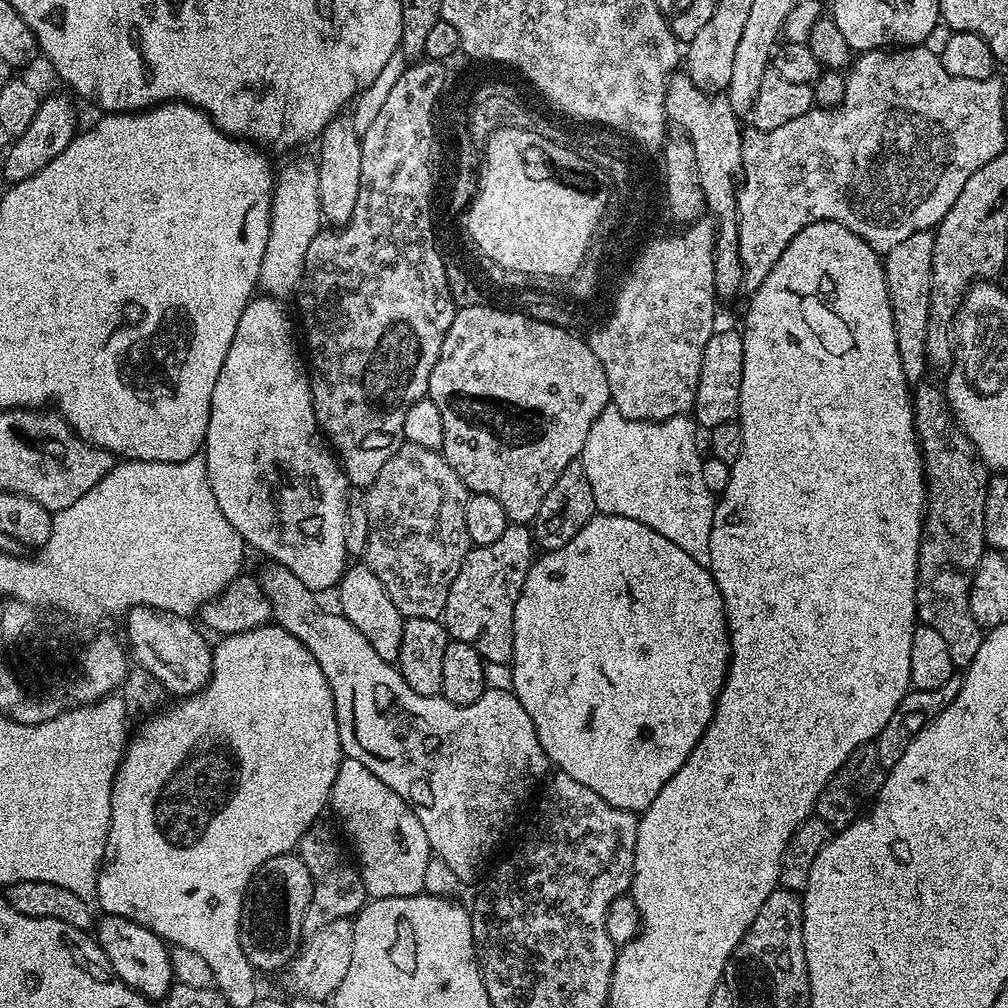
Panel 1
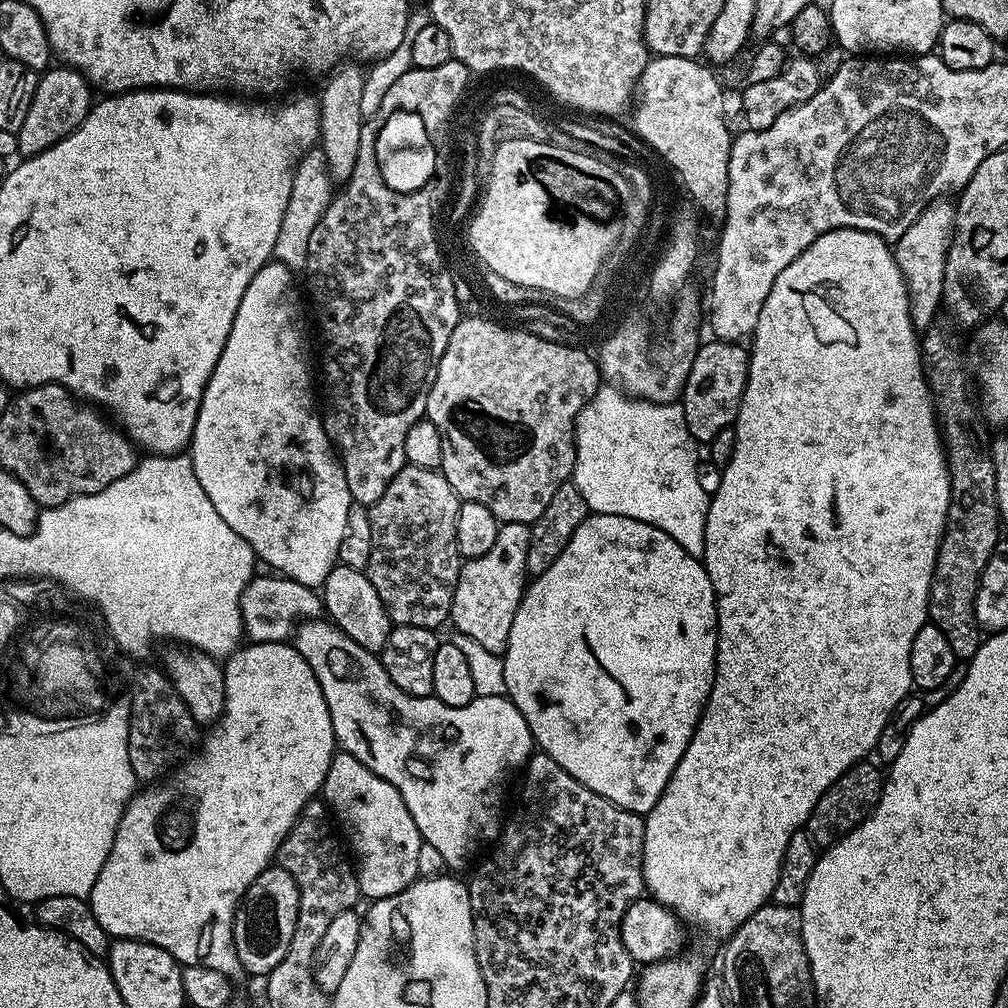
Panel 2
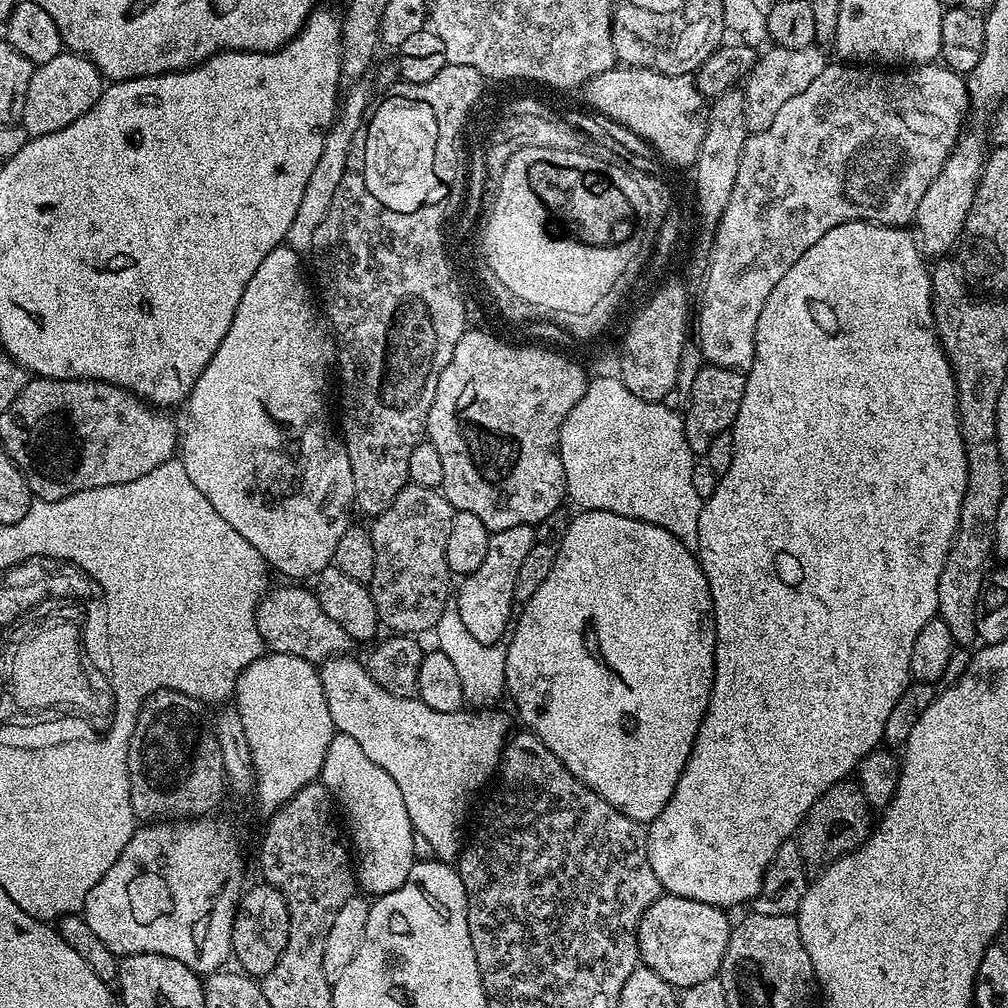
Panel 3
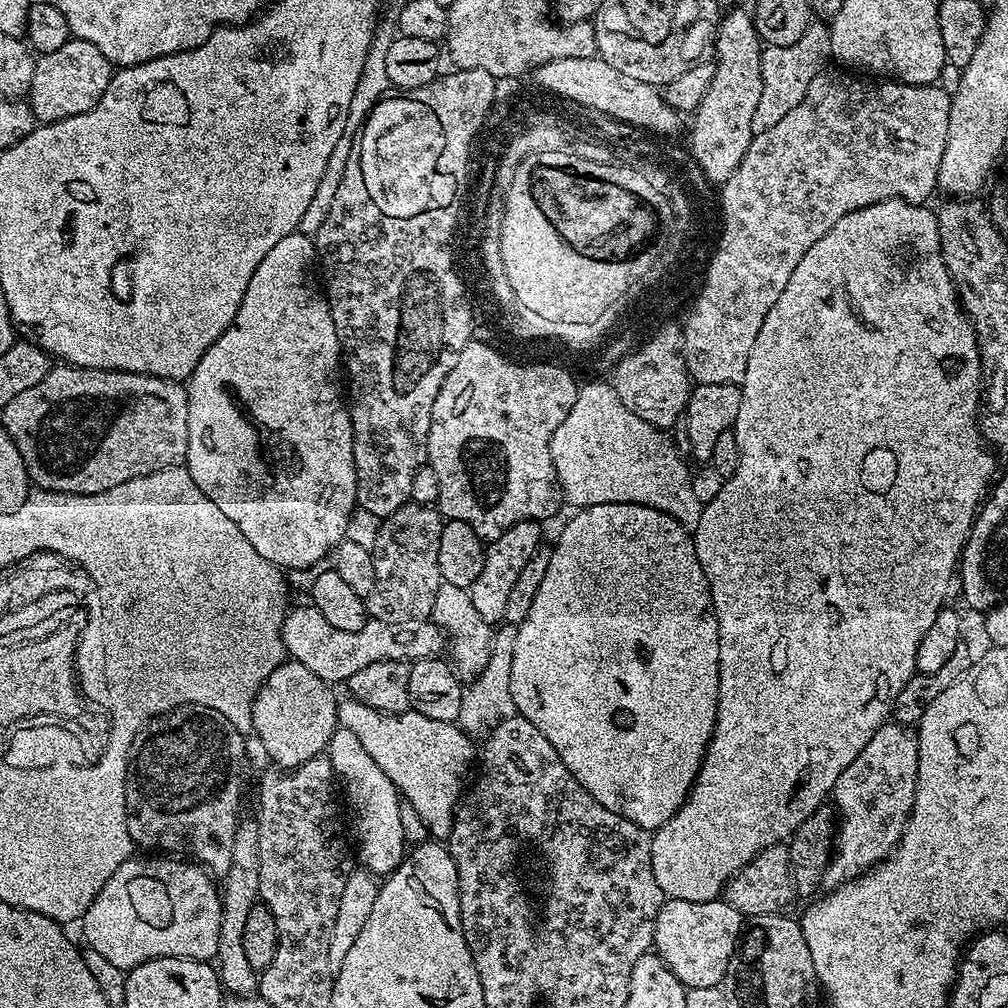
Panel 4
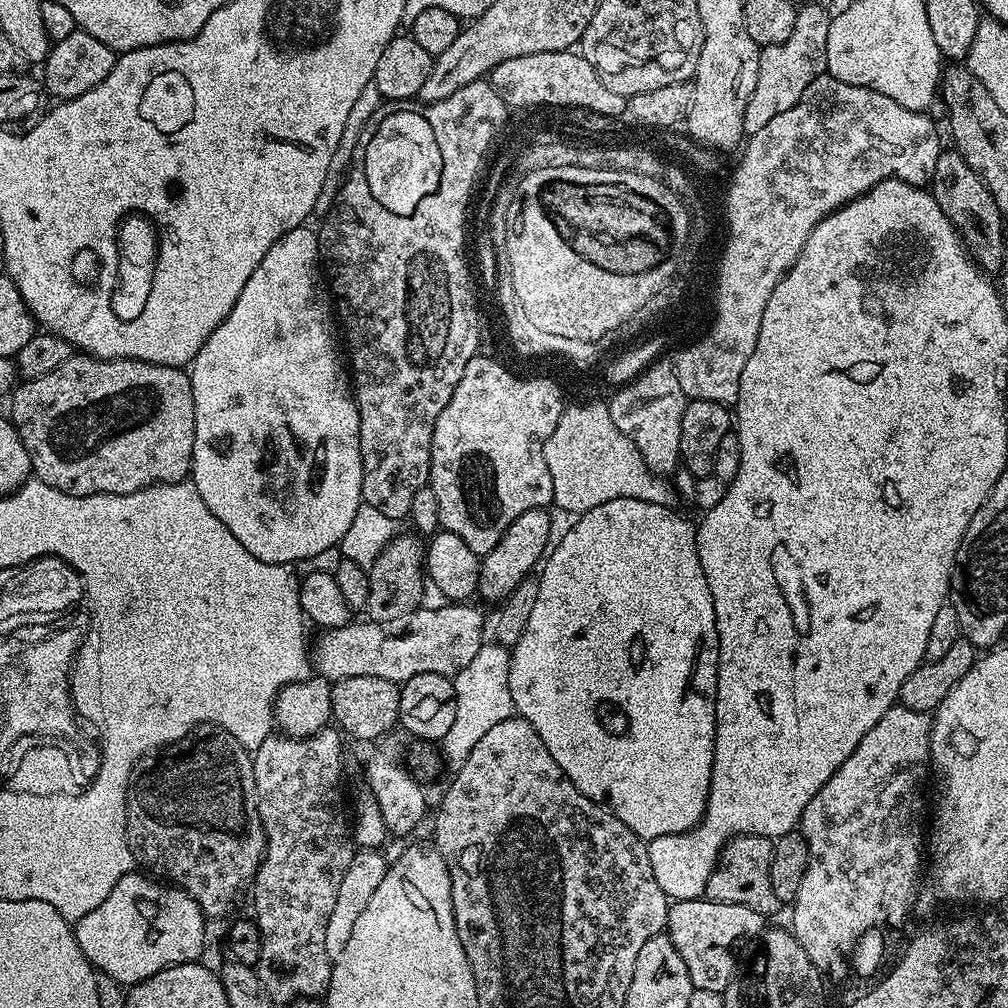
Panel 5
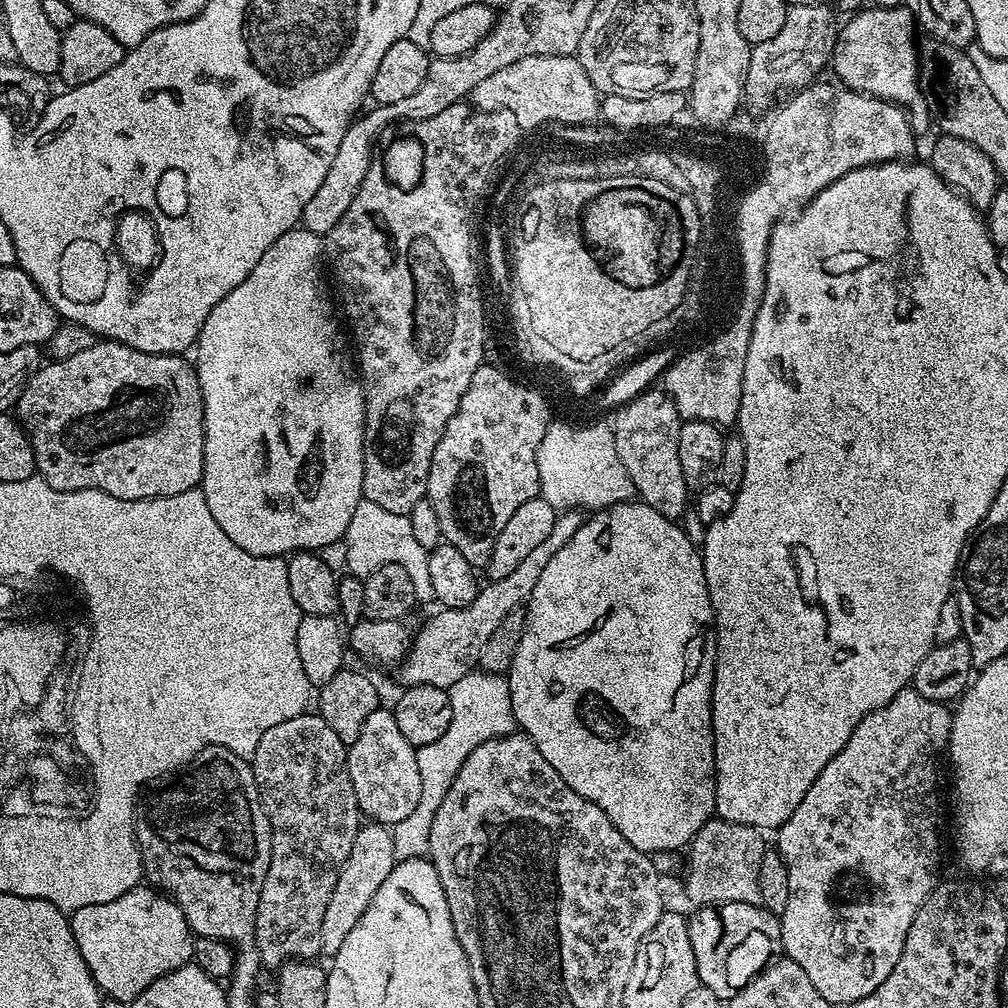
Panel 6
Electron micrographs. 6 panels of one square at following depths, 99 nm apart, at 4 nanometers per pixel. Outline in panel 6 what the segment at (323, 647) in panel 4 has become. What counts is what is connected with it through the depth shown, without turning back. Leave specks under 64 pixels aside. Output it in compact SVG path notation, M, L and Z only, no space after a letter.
M564 510L559 513L554 522L554 530L546 537L535 550L530 550L522 563L506 574L501 580L488 580L477 591L474 602L470 606L461 608L440 608L425 622L421 628L415 629L412 637L412 646L408 650L406 659L399 665L401 685L404 688L414 686L438 686L450 689L458 678L473 671L479 665L482 646L494 634L494 629L502 623L502 618L510 614L510 610L521 607L527 601L529 594L534 590L542 570L546 570L546 562L574 538L574 534L583 526L585 513L580 510Z

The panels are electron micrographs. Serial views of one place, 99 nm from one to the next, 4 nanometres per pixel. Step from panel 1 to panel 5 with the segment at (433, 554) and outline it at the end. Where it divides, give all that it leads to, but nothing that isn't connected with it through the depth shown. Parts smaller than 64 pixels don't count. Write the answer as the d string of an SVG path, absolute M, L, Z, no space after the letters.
M411 535L395 536L368 568L370 595L366 597L363 611L368 615L369 621L384 625L386 622L394 622L394 618L406 618L413 610L420 607L426 583L424 566L426 548L419 535Z

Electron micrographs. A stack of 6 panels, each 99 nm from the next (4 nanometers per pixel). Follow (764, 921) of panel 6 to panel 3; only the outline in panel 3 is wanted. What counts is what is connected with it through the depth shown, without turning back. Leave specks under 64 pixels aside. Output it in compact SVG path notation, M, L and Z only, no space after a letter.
M662 894L642 914L638 922L638 950L640 964L654 970L658 978L662 978L673 988L683 990L690 986L698 986L698 982L713 979L720 971L720 963L726 954L728 940L732 936L733 925L728 924L729 913L713 904L698 902L690 898L682 898L671 894Z

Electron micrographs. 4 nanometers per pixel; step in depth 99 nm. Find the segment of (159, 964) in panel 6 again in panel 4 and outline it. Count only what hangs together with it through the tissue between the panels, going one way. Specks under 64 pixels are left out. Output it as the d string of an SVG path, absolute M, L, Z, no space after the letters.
M168 854L140 855L122 862L90 902L82 918L83 943L125 970L167 956L211 961L218 950L222 896L209 869Z

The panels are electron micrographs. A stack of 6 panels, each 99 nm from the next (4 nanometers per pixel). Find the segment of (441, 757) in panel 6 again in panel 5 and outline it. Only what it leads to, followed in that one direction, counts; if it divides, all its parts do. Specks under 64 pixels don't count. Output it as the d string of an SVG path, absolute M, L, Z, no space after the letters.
M485 642L481 644L478 654L474 654L473 660L456 673L456 717L442 741L443 759L448 759L453 769L460 768L462 762L466 762L470 750L474 750L474 742L478 742L482 734L488 733L493 726L498 726L498 722L506 722L514 715L510 698L511 661L511 651L504 645Z

